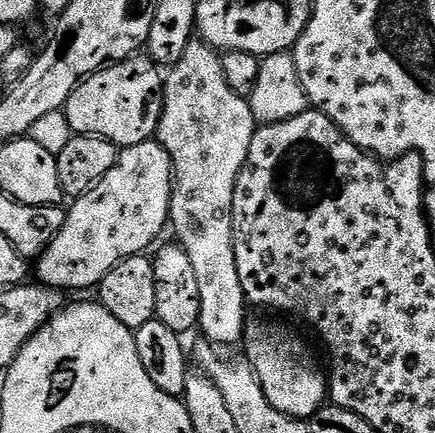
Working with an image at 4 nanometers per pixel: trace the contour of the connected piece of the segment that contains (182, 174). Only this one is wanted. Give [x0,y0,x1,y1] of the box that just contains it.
[156,38,257,346]

